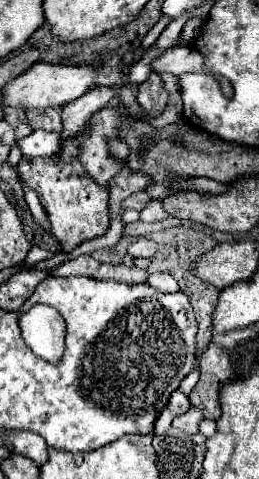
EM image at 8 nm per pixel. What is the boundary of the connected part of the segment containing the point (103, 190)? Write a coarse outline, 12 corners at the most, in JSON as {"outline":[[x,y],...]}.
{"outline":[[79,145],[19,163],[63,251],[109,229],[109,189]]}

